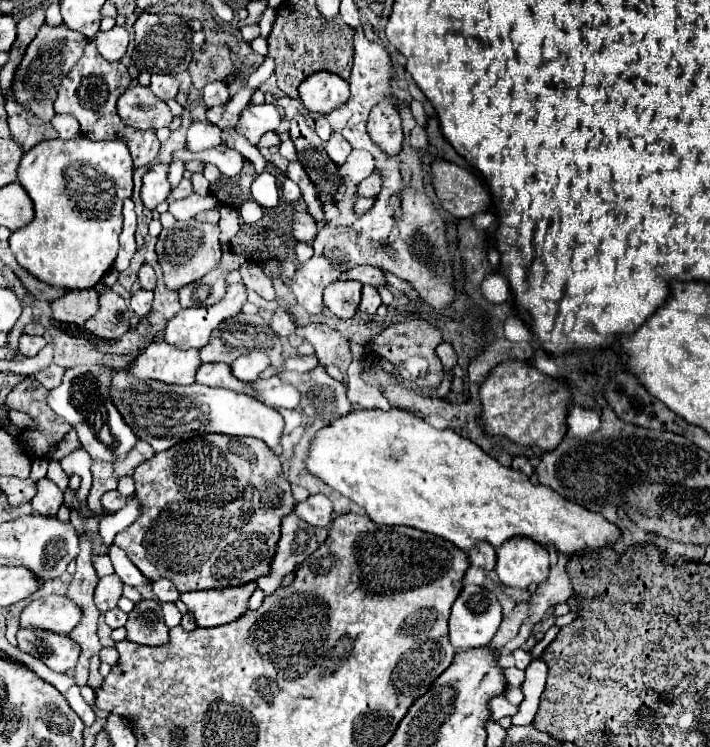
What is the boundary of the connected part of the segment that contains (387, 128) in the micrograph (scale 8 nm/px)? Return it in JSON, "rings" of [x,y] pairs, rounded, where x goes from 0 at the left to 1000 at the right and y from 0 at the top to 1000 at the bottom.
{"rings":[[[535,137],[524,147],[524,153],[518,158],[518,177],[521,177],[524,187],[541,203],[546,203],[546,206],[563,203],[569,179],[566,179],[566,169],[563,169],[563,155],[549,137]]]}

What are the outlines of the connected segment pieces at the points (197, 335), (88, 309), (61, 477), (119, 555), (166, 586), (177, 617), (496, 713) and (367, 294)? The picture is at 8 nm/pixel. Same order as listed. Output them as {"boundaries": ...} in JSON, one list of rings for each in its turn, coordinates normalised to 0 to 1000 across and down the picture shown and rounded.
{"boundaries":[[[[325,380],[318,386],[318,396],[293,411],[270,411],[254,415],[237,428],[231,442],[231,455],[254,469],[285,466],[293,461],[299,442],[318,426],[338,418],[346,404],[344,380]]],[[[132,386],[93,391],[82,402],[70,404],[73,426],[90,434],[115,436],[138,412],[138,394]]],[[[70,618],[68,621],[68,635],[65,635],[68,643],[73,643],[87,659],[96,653],[96,635],[87,629],[87,624],[82,618]]],[[[155,731],[155,747],[158,747],[158,755],[161,755],[161,766],[163,771],[175,779],[175,782],[183,782],[183,784],[197,784],[197,782],[206,782],[208,774],[183,752],[183,747],[177,744],[177,739],[166,731]]],[[[220,776],[214,779],[214,787],[217,787],[217,798],[225,806],[248,806],[254,801],[254,793],[239,776]]],[[[231,809],[228,814],[231,814],[231,830],[234,830],[234,838],[237,838],[237,841],[251,838],[254,830],[256,830],[256,822],[254,822],[254,817],[248,814],[248,809]]],[[[693,932],[687,937],[687,945],[690,945],[696,964],[704,964],[707,959],[721,959],[730,953],[730,945],[721,945],[710,932]]],[[[513,383],[510,386],[510,404],[507,404],[507,418],[515,418],[515,420],[530,420],[532,410],[538,407],[535,402],[535,394],[530,386],[524,383]]]]}

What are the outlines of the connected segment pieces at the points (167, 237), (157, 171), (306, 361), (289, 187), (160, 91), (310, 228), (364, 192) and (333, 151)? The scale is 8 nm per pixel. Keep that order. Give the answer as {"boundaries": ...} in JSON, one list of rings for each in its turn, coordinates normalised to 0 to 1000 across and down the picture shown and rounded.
{"boundaries":[[[[248,297],[239,308],[228,308],[220,327],[223,353],[231,364],[231,380],[237,388],[254,388],[262,380],[270,380],[310,356],[313,335],[310,335],[310,305],[293,297]]],[[[217,220],[203,236],[200,236],[200,254],[197,265],[203,278],[217,281],[225,270],[231,270],[239,260],[239,246],[237,246],[237,220]]],[[[414,477],[403,482],[403,490],[397,495],[414,495],[414,498],[437,498],[448,490],[445,477]]],[[[404,236],[399,246],[399,262],[410,272],[411,277],[417,277],[423,272],[424,258],[420,248]]],[[[217,99],[214,110],[211,110],[211,120],[217,123],[220,131],[225,134],[237,134],[245,131],[251,126],[251,110],[242,102],[231,102],[231,99]]],[[[417,284],[414,286],[414,297],[411,297],[411,316],[420,324],[439,327],[442,316],[445,316],[445,297],[442,297],[442,292],[437,286],[431,286],[431,284]]],[[[530,230],[521,233],[515,241],[510,241],[504,249],[504,262],[510,265],[530,265],[532,257],[535,257],[535,236]]],[[[468,179],[465,182],[465,187],[459,190],[459,206],[476,220],[476,222],[482,222],[485,217],[487,217],[487,212],[490,212],[490,206],[493,206],[493,201],[496,201],[496,195],[493,195],[493,190],[482,182],[482,179]]]]}

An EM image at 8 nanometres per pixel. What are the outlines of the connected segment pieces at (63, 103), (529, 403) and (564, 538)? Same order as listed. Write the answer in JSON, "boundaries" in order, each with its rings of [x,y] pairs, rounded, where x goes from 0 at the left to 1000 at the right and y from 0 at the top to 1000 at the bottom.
{"boundaries":[[[[124,56],[118,75],[110,80],[107,91],[101,91],[101,96],[87,107],[76,147],[82,153],[104,155],[115,171],[115,182],[124,187],[172,187],[186,206],[189,222],[206,222],[223,209],[225,190],[217,174],[189,174],[169,161],[163,150],[163,137],[175,126],[180,112],[183,112],[183,102],[177,88],[172,83],[146,80],[138,72],[135,62]]],[[[707,485],[696,490],[676,517],[679,552],[673,565],[679,568],[687,586],[710,584],[724,594],[744,597],[763,608],[780,602],[797,581],[797,546],[803,522],[755,493],[738,485]]],[[[549,546],[546,552],[501,549],[485,560],[470,562],[445,581],[431,624],[454,645],[510,677],[521,696],[546,704],[563,701],[589,707],[637,726],[654,739],[662,739],[676,726],[687,726],[693,734],[704,734],[713,723],[735,718],[806,747],[814,742],[839,742],[842,736],[859,734],[868,728],[868,723],[876,720],[873,707],[856,699],[848,688],[800,672],[772,651],[749,648],[735,632],[707,624],[673,594],[642,581],[639,576],[617,576],[600,562],[558,546]]]]}

